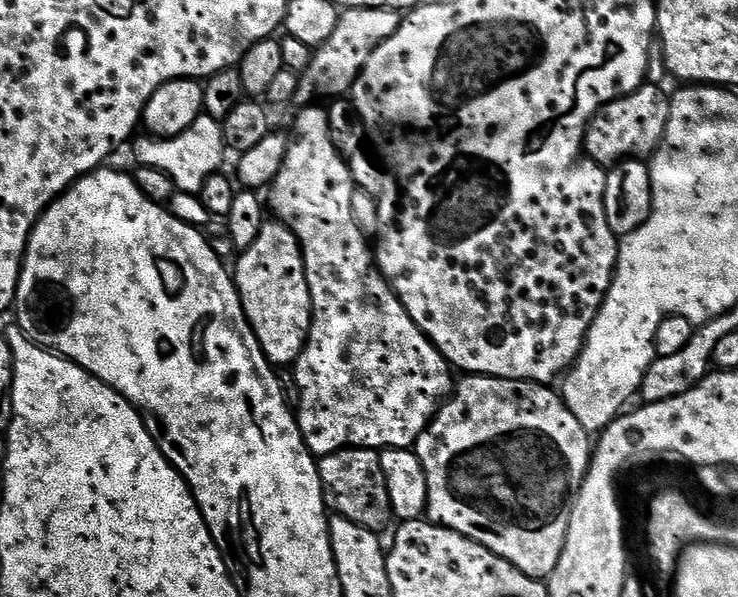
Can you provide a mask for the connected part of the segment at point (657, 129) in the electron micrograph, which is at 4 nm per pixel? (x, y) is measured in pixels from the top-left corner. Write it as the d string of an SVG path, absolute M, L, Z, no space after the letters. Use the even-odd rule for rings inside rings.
M647 82L640 85L638 90L634 90L628 96L619 96L617 100L611 100L605 104L599 112L593 116L588 124L588 131L584 134L583 151L587 159L596 161L601 166L611 166L621 160L629 158L648 158L659 148L660 143L664 140L666 126L670 118L670 99L669 93L663 87Z

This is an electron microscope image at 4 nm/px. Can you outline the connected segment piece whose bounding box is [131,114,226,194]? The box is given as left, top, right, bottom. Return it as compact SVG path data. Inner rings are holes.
M201 114L189 128L182 130L182 134L177 136L159 137L144 134L141 137L140 141L137 139L131 145L132 152L136 155L135 163L140 166L154 166L154 170L162 170L162 174L166 174L176 183L178 192L199 194L206 178L217 175L223 169L220 167L224 164L224 152L226 153L224 130L221 121L212 116Z

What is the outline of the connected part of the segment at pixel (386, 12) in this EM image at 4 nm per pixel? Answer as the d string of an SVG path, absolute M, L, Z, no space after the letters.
M346 8L341 11L334 34L326 38L312 54L310 66L299 73L300 85L296 91L295 103L312 106L317 102L328 102L333 98L351 93L358 74L366 66L370 54L398 30L402 16L395 8Z

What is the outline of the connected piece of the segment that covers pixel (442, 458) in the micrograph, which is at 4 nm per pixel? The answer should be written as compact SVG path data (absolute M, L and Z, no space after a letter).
M493 376L463 377L464 381L455 385L454 391L444 405L440 407L436 417L428 424L428 429L417 438L414 450L422 462L422 470L426 470L426 486L428 487L427 519L433 524L441 524L443 528L454 530L498 554L506 562L510 562L522 574L547 578L552 575L554 566L558 566L558 558L562 558L562 550L566 542L566 534L570 530L570 514L574 510L574 502L580 493L582 482L588 473L588 463L592 461L593 441L590 433L584 429L582 422L570 414L563 395L555 392L555 387L546 384L533 384L530 380L503 380Z

